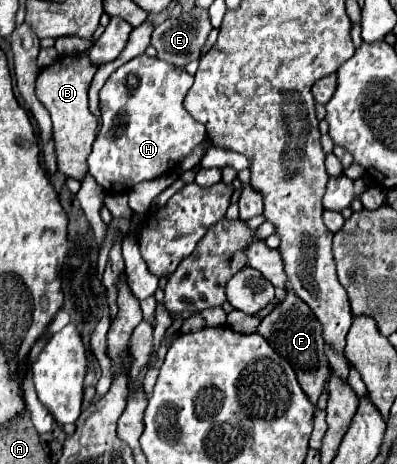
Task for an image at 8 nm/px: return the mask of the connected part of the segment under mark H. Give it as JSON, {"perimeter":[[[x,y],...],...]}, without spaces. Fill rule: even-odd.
{"perimeter":[[[136,56],[130,62],[122,64],[100,90],[100,112],[102,128],[94,142],[94,148],[88,156],[88,172],[96,182],[108,192],[128,192],[142,180],[154,180],[176,168],[196,146],[206,140],[206,128],[196,122],[184,108],[184,96],[190,90],[194,78],[168,62],[162,62],[154,56]]]}

